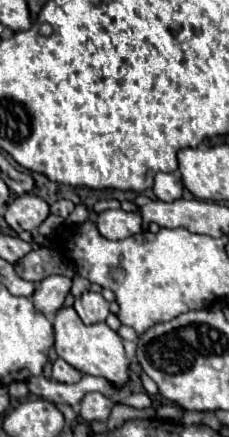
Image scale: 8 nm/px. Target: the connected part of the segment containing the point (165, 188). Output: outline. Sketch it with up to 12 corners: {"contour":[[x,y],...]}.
{"contour":[[176,173],[154,177],[154,195],[160,201],[182,197],[182,179]]}

